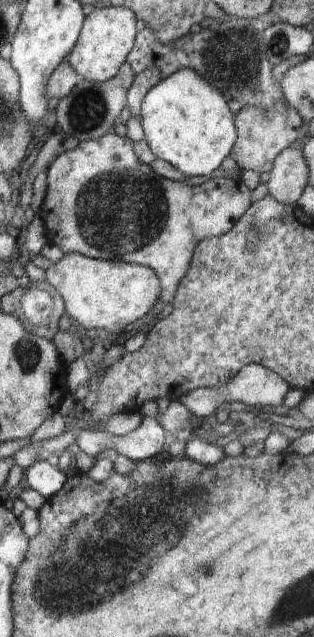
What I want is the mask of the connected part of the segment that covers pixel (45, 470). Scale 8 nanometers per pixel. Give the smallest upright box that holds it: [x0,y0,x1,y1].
[25,459,66,499]

